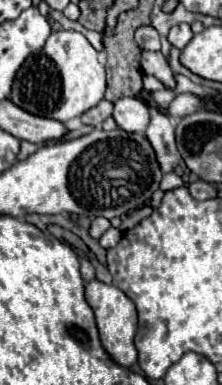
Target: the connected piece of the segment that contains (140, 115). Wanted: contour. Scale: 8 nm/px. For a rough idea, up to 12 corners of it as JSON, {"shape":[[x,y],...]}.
{"shape":[[136,97],[114,103],[112,117],[118,129],[144,133],[148,105]]}

